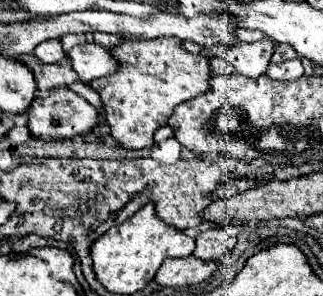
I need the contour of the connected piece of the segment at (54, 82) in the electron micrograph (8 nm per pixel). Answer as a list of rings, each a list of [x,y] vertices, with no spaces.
[[[23,54],[17,56],[17,60],[21,60],[21,64],[29,66],[29,70],[33,72],[33,78],[37,82],[37,90],[41,94],[45,94],[47,90],[55,88],[55,86],[71,86],[73,82],[77,82],[77,74],[73,74],[69,60],[63,58],[57,64],[45,64],[45,62],[37,62],[35,54]]]

